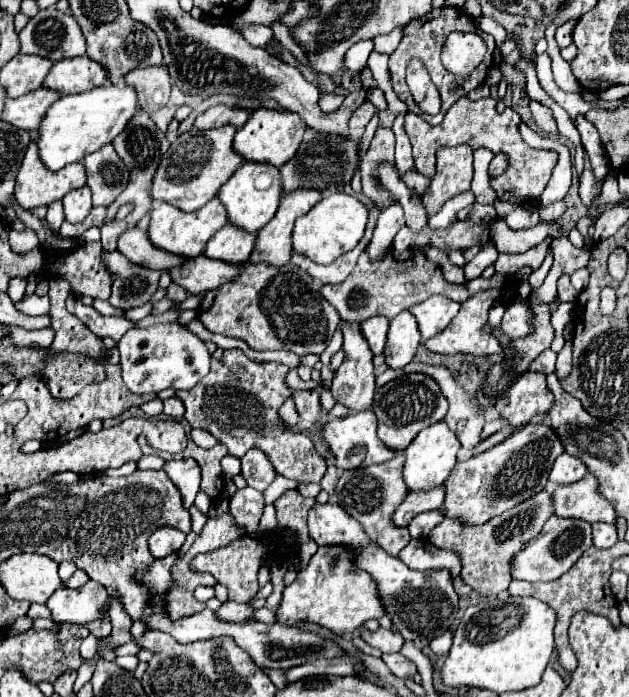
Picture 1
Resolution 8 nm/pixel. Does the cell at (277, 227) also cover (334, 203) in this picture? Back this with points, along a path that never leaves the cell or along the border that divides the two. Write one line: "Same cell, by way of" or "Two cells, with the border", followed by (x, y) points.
Two cells, with the border (294, 252), (292, 236), (296, 220), (300, 216), (307, 214), (323, 198), (323, 195), (327, 192)

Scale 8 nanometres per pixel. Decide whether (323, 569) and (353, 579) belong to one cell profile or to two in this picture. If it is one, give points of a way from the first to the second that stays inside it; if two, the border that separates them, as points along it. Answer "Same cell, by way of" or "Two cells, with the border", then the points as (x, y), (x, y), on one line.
Same cell, by way of (336, 580)

